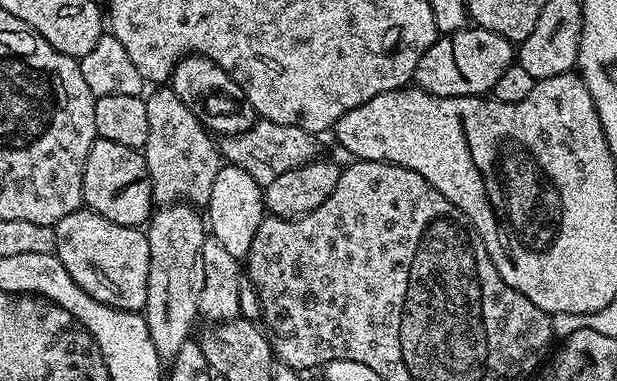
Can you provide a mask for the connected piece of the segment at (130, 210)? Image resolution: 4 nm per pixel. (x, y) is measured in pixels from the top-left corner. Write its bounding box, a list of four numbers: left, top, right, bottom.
[82,140,155,228]

